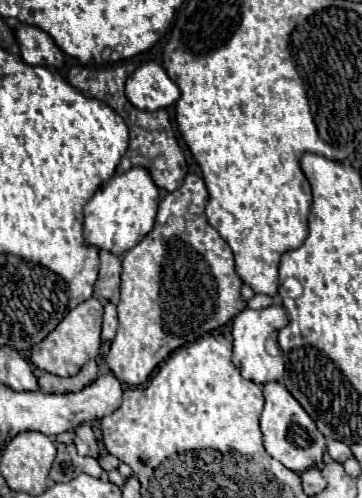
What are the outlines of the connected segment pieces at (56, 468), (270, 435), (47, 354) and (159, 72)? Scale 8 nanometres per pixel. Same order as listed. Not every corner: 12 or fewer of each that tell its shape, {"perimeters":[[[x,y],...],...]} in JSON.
{"perimeters":[[[58,444],[52,482],[70,482],[82,472],[100,478],[98,460],[80,456],[74,444]],[[280,382],[264,384],[264,450],[294,472],[324,436]],[[102,302],[78,304],[30,360],[74,376],[100,354]],[[156,62],[126,80],[126,98],[156,112],[180,98],[180,88]]]}

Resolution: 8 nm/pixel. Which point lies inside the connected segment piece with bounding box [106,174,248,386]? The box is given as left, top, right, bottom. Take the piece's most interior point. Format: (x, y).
(179, 282)

